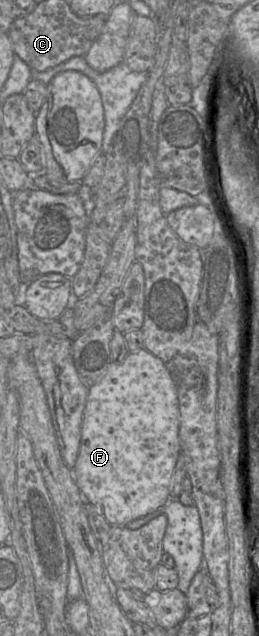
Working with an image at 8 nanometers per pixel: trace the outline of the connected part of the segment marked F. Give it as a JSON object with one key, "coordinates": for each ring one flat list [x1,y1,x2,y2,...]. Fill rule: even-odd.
{"coordinates":[[145,348,129,352,120,363,110,362,99,381,88,389,73,474,86,500,99,509,111,526,126,526,169,500,170,479,180,455,179,415,177,389,169,370]]}

